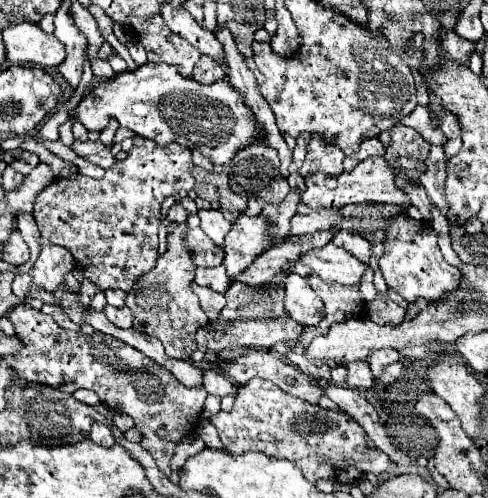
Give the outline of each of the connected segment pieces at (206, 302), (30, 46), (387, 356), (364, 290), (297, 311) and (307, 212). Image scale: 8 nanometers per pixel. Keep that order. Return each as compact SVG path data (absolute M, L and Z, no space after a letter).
M192 282L192 292L200 298L200 306L202 306L202 310L206 312L206 316L208 316L210 320L216 320L216 318L220 316L222 306L226 304L224 294L212 292L212 290L204 288L204 286L198 286L196 282Z
M26 20L4 30L4 44L12 64L38 64L42 68L52 68L66 58L66 48L54 34L46 34L40 24Z
M374 350L374 352L370 354L370 358L368 358L368 362L370 362L370 366L372 366L372 372L374 372L376 378L384 372L384 368L386 368L388 364L398 362L398 360L400 360L400 354L398 354L396 350Z
M368 268L368 274L364 274L364 278L360 280L360 294L362 294L362 300L364 302L372 302L374 298L376 298L376 288L374 288L374 284L372 284L372 270Z
M288 274L284 282L284 308L286 314L302 326L318 324L324 318L324 304L308 282L298 274Z
M300 208L292 216L292 234L302 236L302 234L312 234L316 230L330 230L332 224L340 222L340 210L310 210L310 208Z

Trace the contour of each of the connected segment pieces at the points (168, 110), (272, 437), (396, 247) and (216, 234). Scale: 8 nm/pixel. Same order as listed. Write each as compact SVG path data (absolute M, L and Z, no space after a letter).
M146 62L136 70L116 74L112 80L102 80L70 112L70 120L78 120L86 130L98 132L108 126L110 118L154 142L178 142L190 150L200 150L214 166L228 164L240 150L264 140L264 130L258 128L254 112L244 104L244 94L230 82L218 80L204 86L194 78L182 76L180 68L170 64Z
M250 380L238 386L238 398L230 412L218 412L212 418L224 448L230 454L262 452L268 458L290 460L302 470L308 482L330 478L338 482L354 482L366 472L382 474L388 470L390 458L380 450L370 450L360 424L342 412L324 410L306 400L282 392L268 380Z
M408 216L408 222L392 226L386 232L386 252L380 258L380 270L386 278L388 288L398 292L406 302L414 302L418 298L438 300L444 292L450 292L458 286L460 270L448 264L438 248L438 236L426 222L418 222Z
M198 210L200 216L200 228L216 242L222 244L224 236L230 232L232 222L224 218L224 214L220 214L220 210Z

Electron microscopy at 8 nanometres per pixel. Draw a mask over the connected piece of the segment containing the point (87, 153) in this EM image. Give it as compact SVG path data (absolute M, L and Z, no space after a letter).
M88 140L88 142L74 142L72 148L76 150L78 156L88 158L90 162L100 164L102 168L110 168L110 166L114 166L114 164L118 162L118 160L114 158L110 146L102 144L100 140L98 140L98 142L90 142L90 140Z

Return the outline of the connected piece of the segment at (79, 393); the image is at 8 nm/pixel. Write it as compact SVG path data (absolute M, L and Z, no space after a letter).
M78 389L73 393L73 396L76 400L91 406L97 406L101 403L96 393L88 389Z

